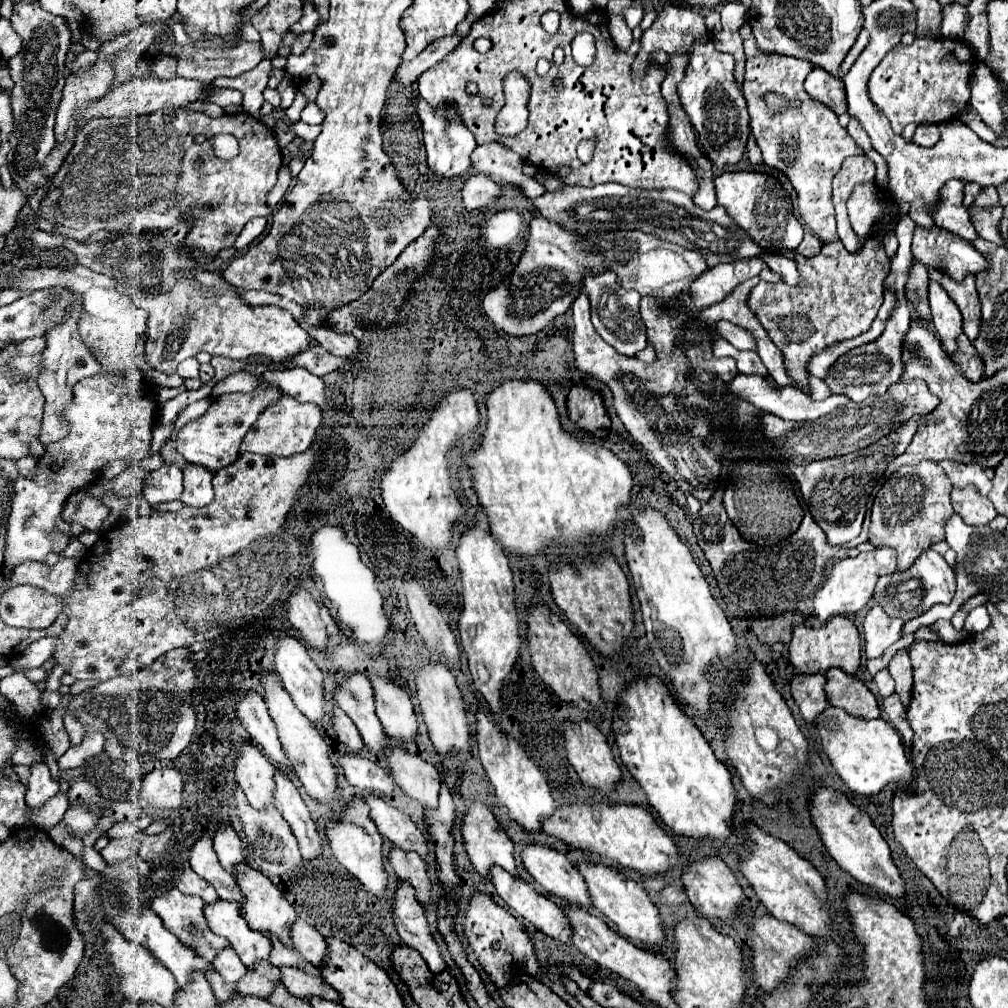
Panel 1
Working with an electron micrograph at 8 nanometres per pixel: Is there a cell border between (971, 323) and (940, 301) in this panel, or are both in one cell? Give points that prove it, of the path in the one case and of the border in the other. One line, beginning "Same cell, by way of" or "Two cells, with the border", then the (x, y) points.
Two cells, with the border (931, 281), (943, 286), (944, 290), (948, 292), (956, 306), (960, 309), (963, 318), (963, 333)

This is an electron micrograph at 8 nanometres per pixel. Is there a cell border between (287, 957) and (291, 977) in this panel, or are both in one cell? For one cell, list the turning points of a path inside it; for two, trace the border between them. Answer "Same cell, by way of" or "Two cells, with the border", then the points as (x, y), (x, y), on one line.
Two cells, with the border (280, 969), (280, 966), (291, 966), (294, 968), (298, 968), (298, 970), (303, 970), (305, 973), (320, 976)

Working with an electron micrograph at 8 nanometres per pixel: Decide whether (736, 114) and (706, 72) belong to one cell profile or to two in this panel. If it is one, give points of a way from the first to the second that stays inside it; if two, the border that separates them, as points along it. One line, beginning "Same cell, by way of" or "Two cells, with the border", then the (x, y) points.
Same cell, by way of (712, 92)

